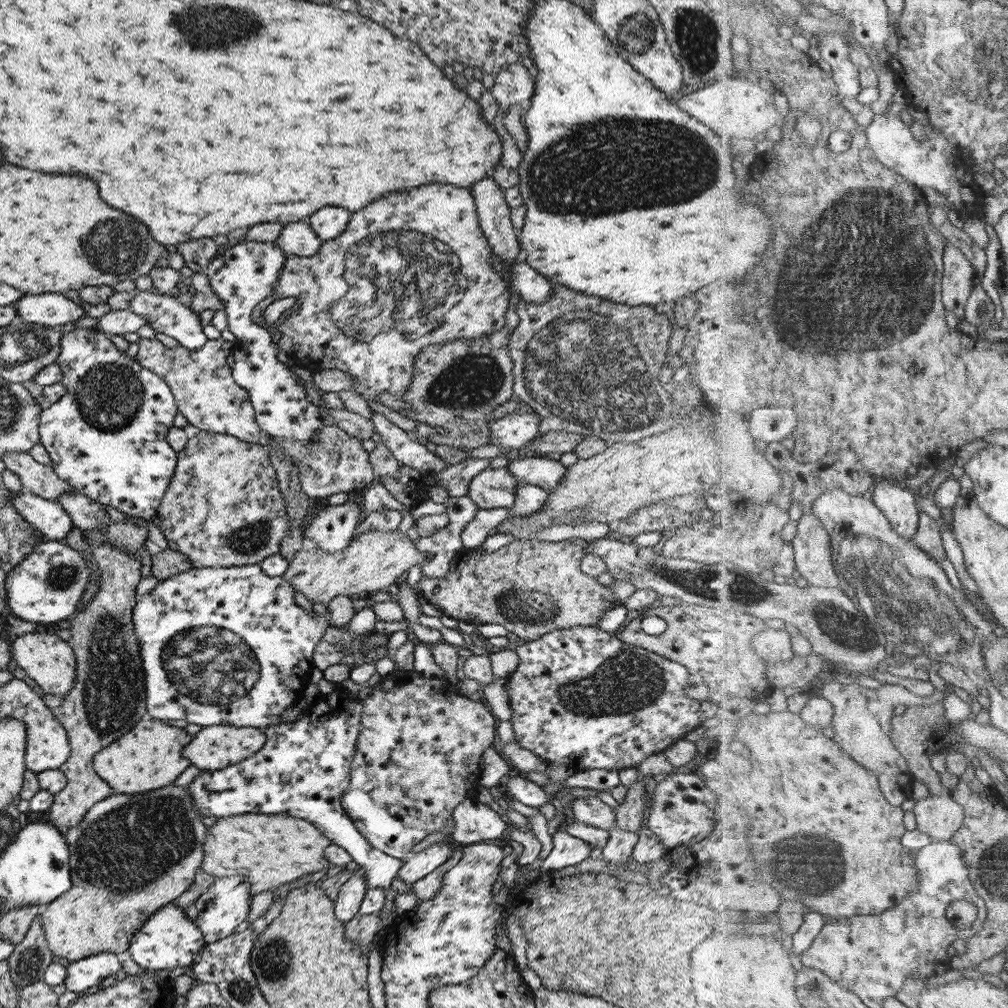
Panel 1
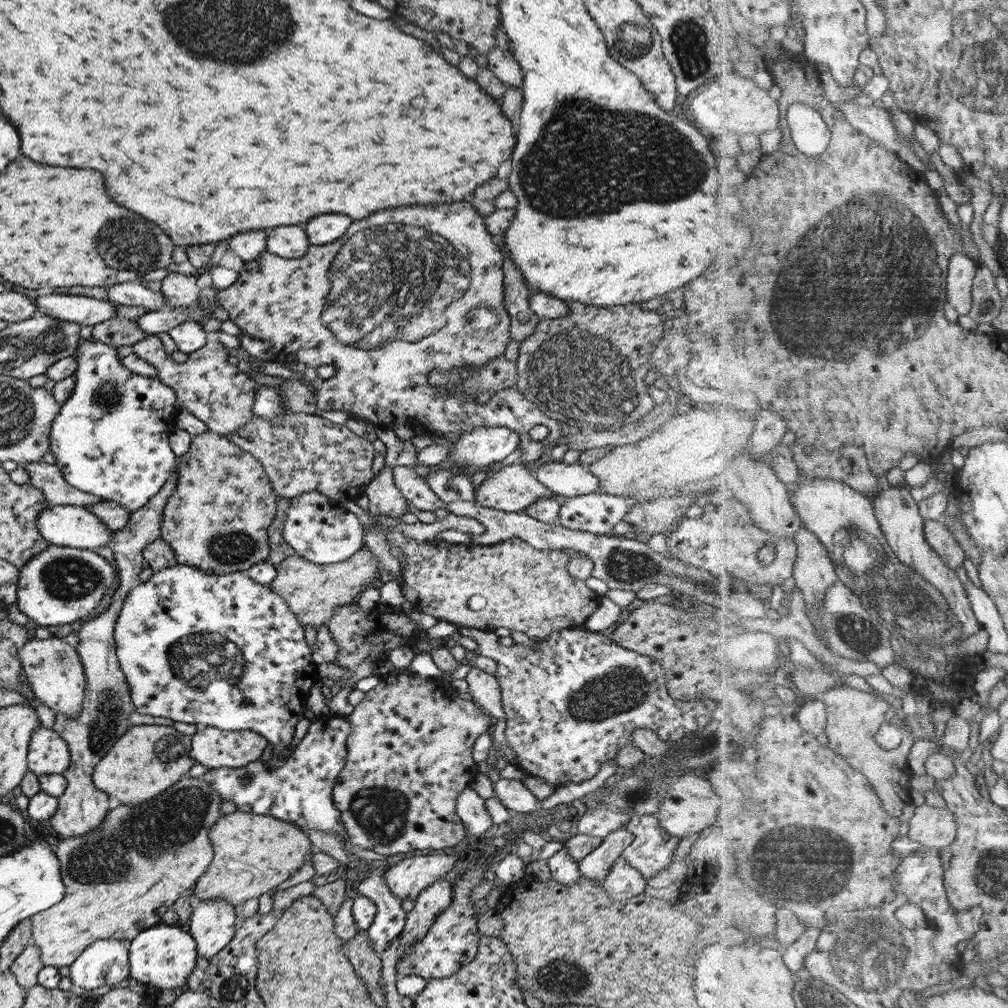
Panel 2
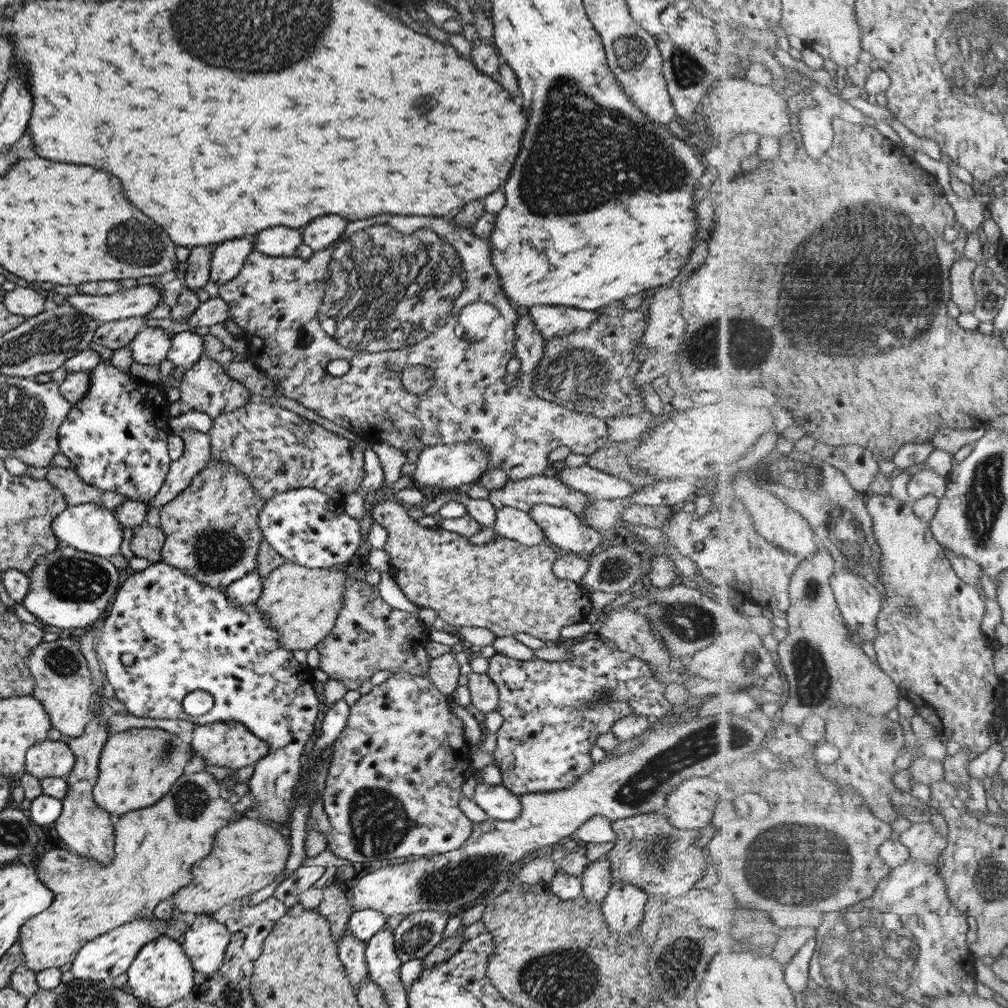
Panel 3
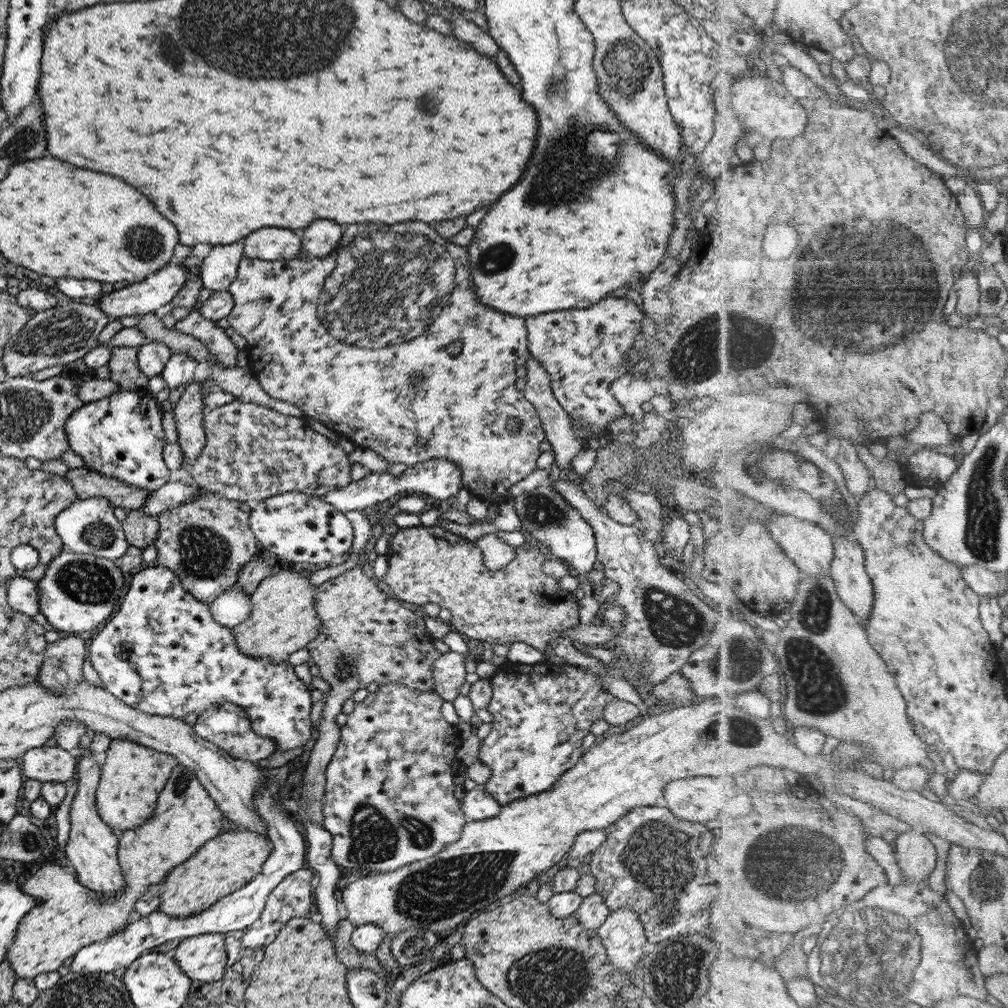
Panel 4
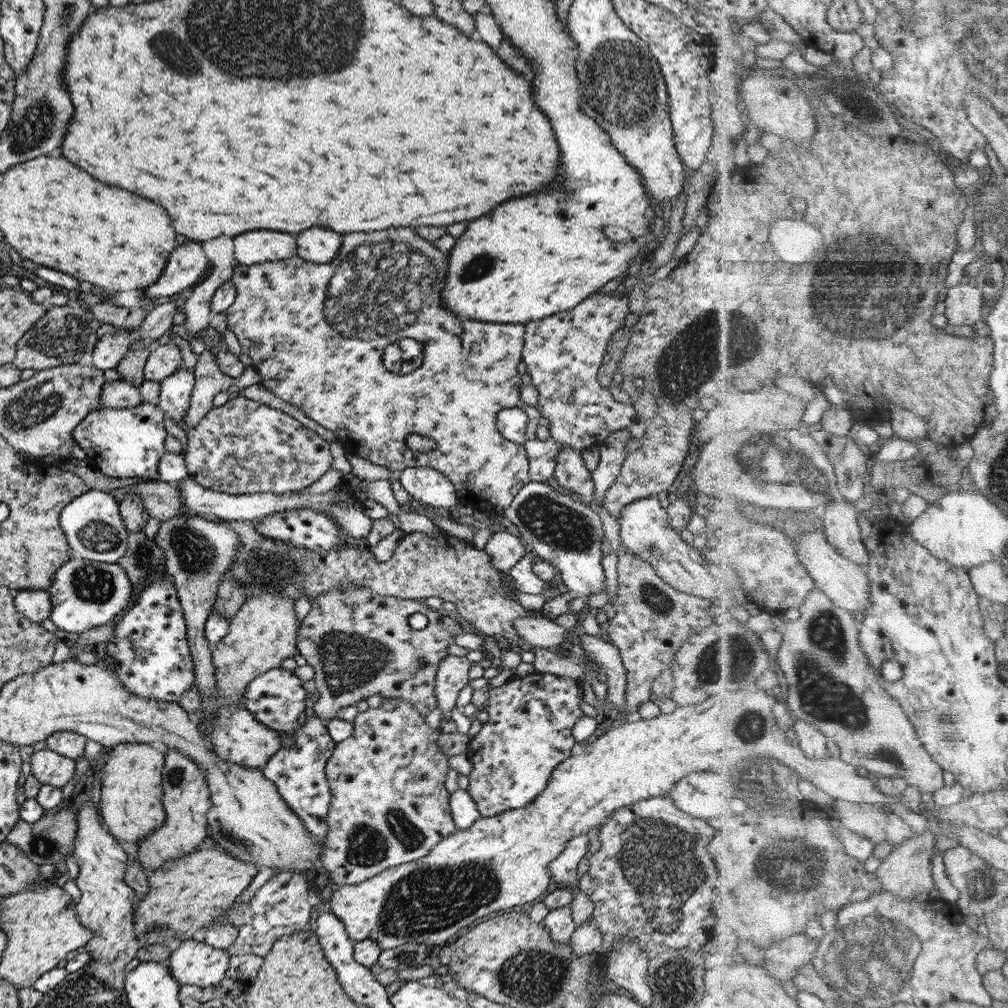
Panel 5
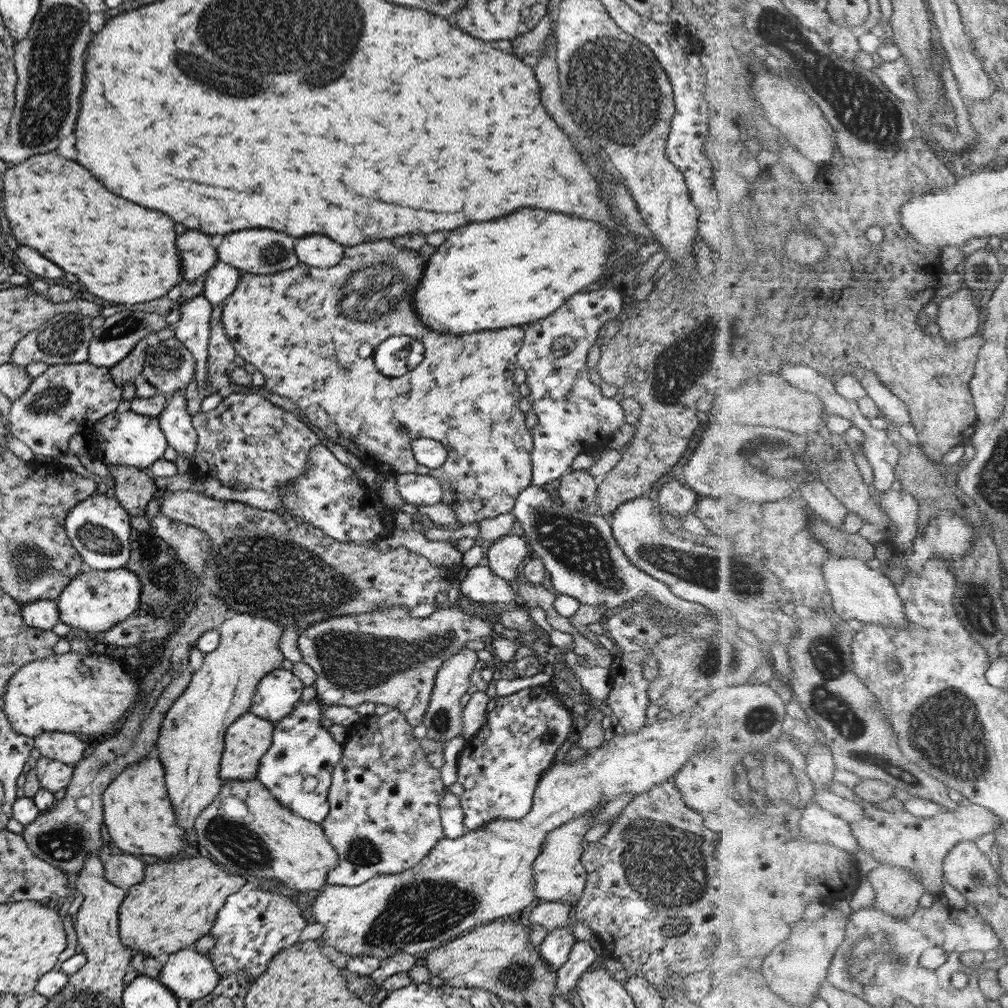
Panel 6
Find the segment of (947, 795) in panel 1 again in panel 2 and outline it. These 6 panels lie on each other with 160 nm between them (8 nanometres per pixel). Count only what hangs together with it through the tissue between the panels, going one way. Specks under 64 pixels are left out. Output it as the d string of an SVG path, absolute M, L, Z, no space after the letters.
M919 806L909 824L908 837L929 850L942 850L957 837L955 814L948 807Z

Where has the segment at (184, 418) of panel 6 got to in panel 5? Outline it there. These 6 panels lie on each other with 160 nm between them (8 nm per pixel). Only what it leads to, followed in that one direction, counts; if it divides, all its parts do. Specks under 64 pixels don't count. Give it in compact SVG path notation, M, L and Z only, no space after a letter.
M178 367L173 374L161 380L157 406L164 412L164 418L171 418L182 426L184 410L189 406L190 395L194 386L193 370Z

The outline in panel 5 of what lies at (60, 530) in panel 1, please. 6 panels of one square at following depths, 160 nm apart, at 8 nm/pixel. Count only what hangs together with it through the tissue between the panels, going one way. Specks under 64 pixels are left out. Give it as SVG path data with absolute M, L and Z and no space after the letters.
M90 489L76 496L60 510L58 523L73 559L86 558L92 561L115 563L126 551L128 532L123 526L112 493Z

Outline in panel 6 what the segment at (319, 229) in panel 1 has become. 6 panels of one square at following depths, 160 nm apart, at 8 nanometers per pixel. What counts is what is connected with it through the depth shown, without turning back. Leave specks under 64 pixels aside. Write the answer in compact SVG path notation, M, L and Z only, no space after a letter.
M304 236L296 239L293 245L299 263L314 267L329 267L337 264L343 254L343 246L335 244L327 236Z

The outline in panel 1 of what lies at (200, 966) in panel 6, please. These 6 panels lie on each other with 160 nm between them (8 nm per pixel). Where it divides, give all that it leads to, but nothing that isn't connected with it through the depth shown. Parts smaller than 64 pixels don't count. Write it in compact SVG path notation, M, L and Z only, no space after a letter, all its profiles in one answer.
M223 876L216 878L208 886L204 893L201 893L193 901L193 908L197 910L197 919L193 920L197 930L201 932L206 944L213 944L217 940L227 938L233 932L237 924L245 920L250 909L249 883L240 876Z

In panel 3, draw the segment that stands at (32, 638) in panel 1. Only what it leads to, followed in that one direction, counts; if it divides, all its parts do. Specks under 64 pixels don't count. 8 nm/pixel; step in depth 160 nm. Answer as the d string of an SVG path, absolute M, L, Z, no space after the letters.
M69 634L60 635L52 642L41 641L25 659L34 680L30 695L45 709L51 728L58 730L62 739L79 736L91 718L92 677L76 641Z

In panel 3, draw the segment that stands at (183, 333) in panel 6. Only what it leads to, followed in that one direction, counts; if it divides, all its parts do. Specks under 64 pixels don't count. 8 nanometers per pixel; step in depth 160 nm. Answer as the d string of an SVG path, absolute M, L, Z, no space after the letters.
M235 238L214 247L210 258L209 279L218 287L240 272L243 261L254 250L254 238Z

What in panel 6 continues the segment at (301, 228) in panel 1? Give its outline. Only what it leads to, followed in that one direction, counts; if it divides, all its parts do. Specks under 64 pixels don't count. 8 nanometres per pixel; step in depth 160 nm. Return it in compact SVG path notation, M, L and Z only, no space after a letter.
M239 230L231 234L222 235L221 242L216 248L218 260L236 268L238 271L247 271L251 274L273 274L285 270L298 263L293 245L295 238L273 230Z

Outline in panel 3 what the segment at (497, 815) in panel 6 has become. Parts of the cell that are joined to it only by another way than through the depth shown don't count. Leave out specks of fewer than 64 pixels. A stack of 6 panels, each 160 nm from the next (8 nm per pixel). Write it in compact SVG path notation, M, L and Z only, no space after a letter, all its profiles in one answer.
M579 639L567 646L571 657L563 661L542 661L532 659L515 660L495 653L488 658L486 675L498 690L496 710L503 718L496 731L496 747L492 753L495 765L501 773L501 784L510 793L521 796L525 793L549 793L571 786L580 776L587 774L594 765L589 750L599 734L609 732L611 727L624 716L640 714L648 722L659 723L673 719L679 712L693 715L713 716L716 713L711 697L703 692L695 705L685 710L677 709L663 696L664 683L652 675L648 665L625 651L618 651L613 645L600 639Z

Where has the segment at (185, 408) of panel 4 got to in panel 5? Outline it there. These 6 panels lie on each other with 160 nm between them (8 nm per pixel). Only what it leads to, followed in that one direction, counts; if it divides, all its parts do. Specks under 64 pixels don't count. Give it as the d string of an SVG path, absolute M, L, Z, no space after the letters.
M205 348L198 356L193 370L194 386L190 395L189 406L184 410L182 426L187 431L193 428L201 417L212 407L213 396L227 391L234 379L223 374L217 363L215 353Z

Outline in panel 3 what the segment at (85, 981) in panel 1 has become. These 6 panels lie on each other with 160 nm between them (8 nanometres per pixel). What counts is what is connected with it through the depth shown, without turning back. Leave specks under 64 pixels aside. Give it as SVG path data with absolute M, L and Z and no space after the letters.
M152 917L138 918L127 924L116 926L113 930L109 930L98 938L85 942L71 961L69 972L73 974L74 978L81 980L91 980L95 983L111 981L115 976L119 976L126 971L139 947L164 934L163 931L167 923L168 920L158 920L158 918Z

